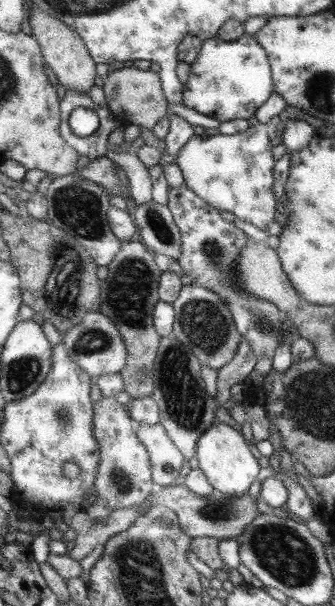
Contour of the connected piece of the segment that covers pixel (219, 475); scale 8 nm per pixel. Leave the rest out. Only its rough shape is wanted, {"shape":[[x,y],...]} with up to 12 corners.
{"shape":[[215,420],[198,442],[214,490],[241,497],[260,471],[244,437]]}

